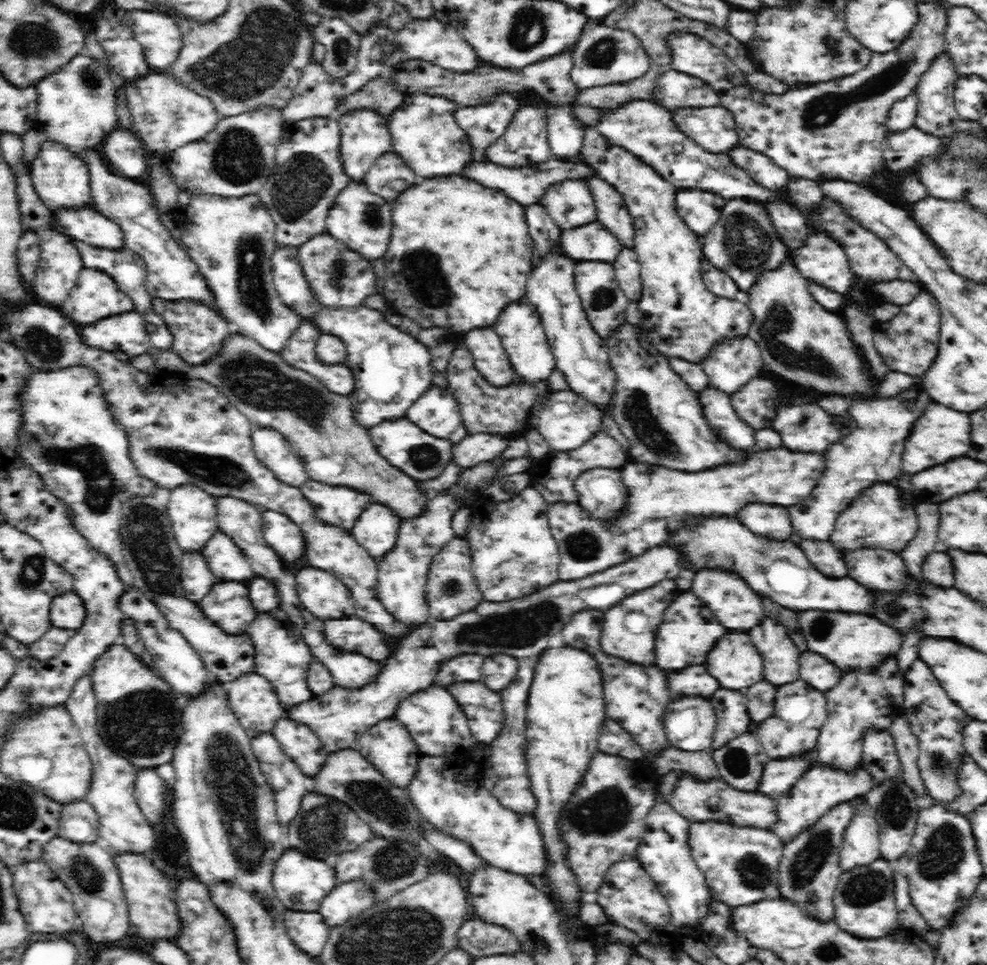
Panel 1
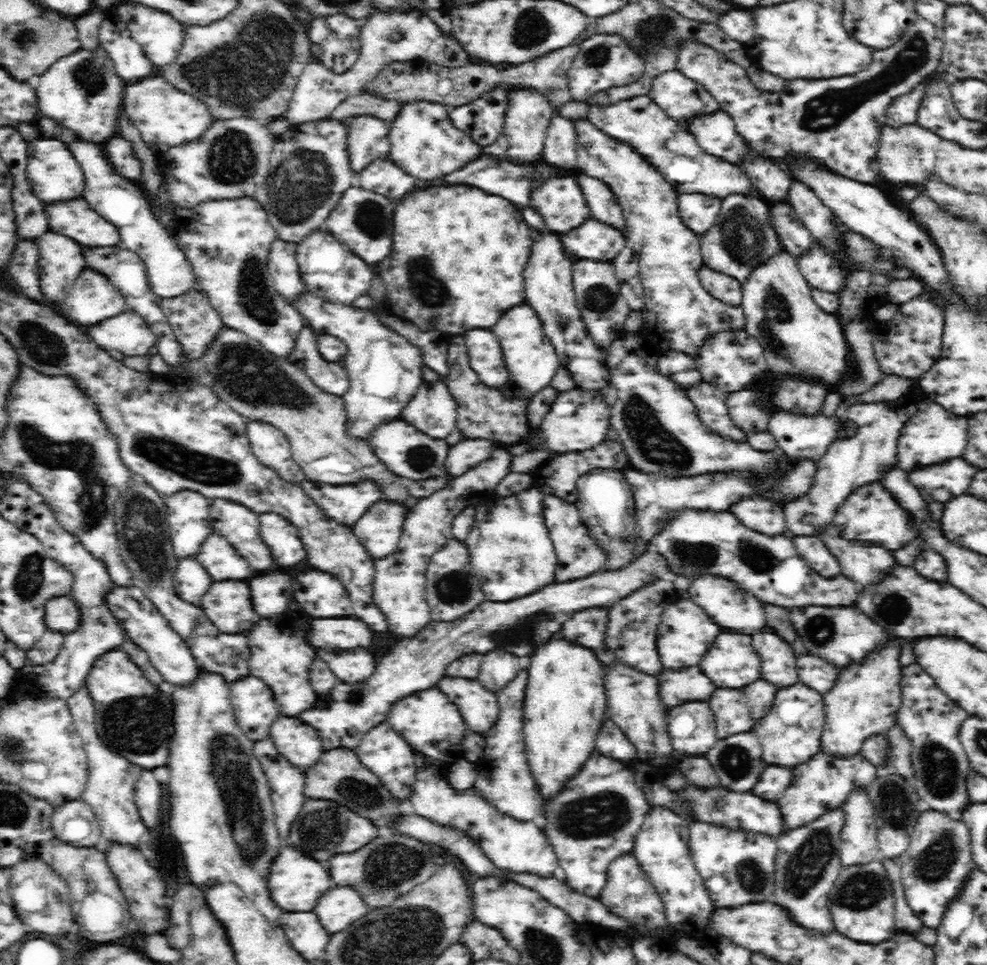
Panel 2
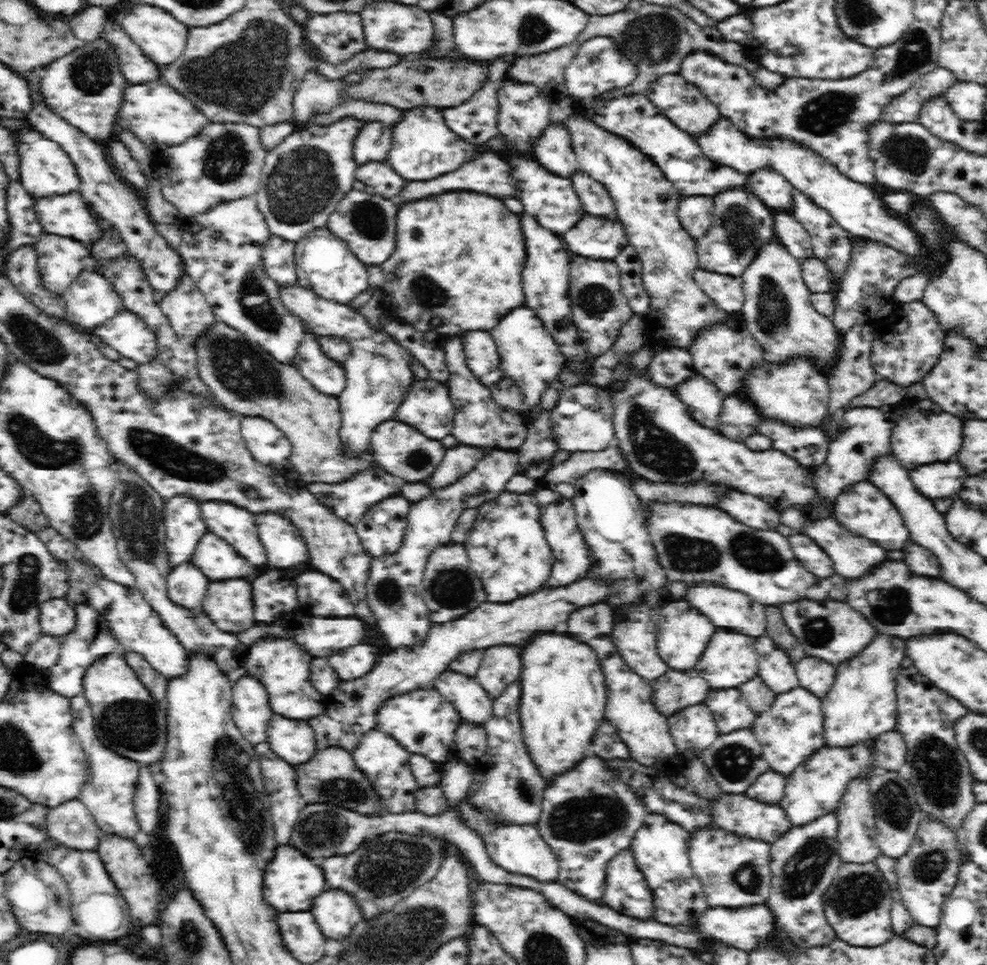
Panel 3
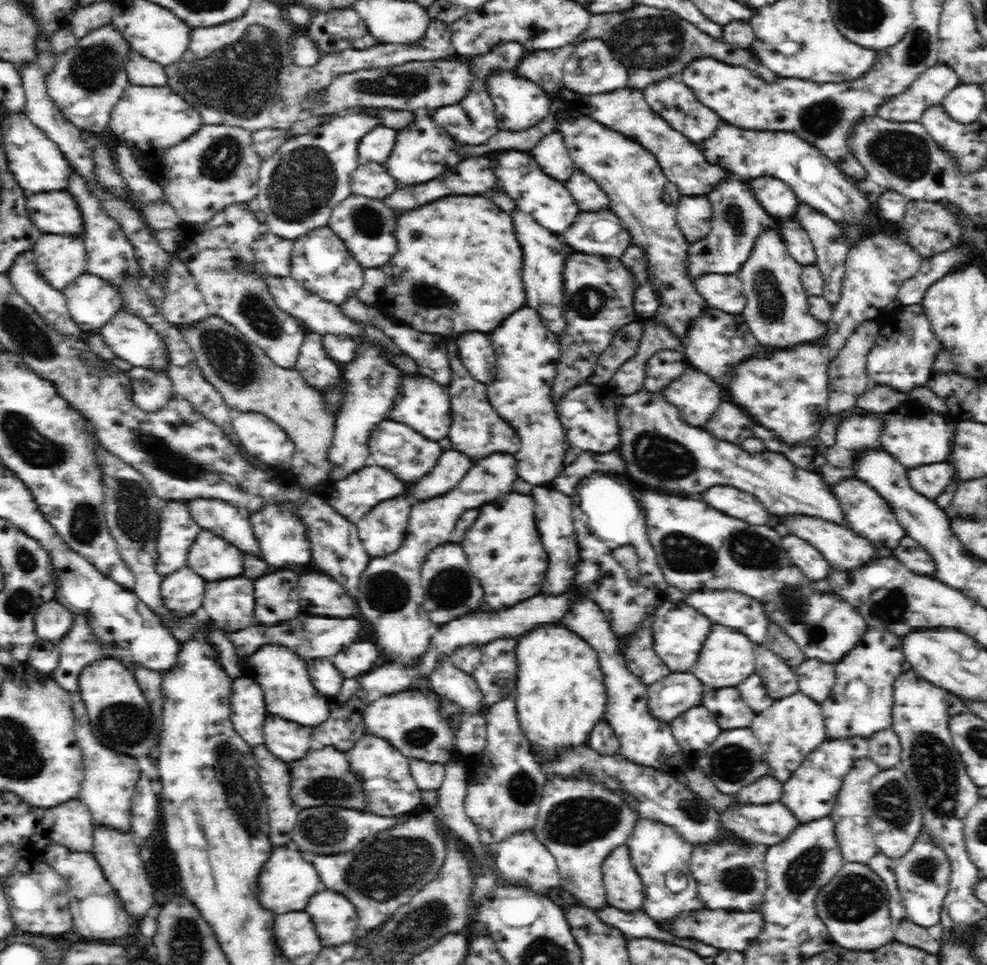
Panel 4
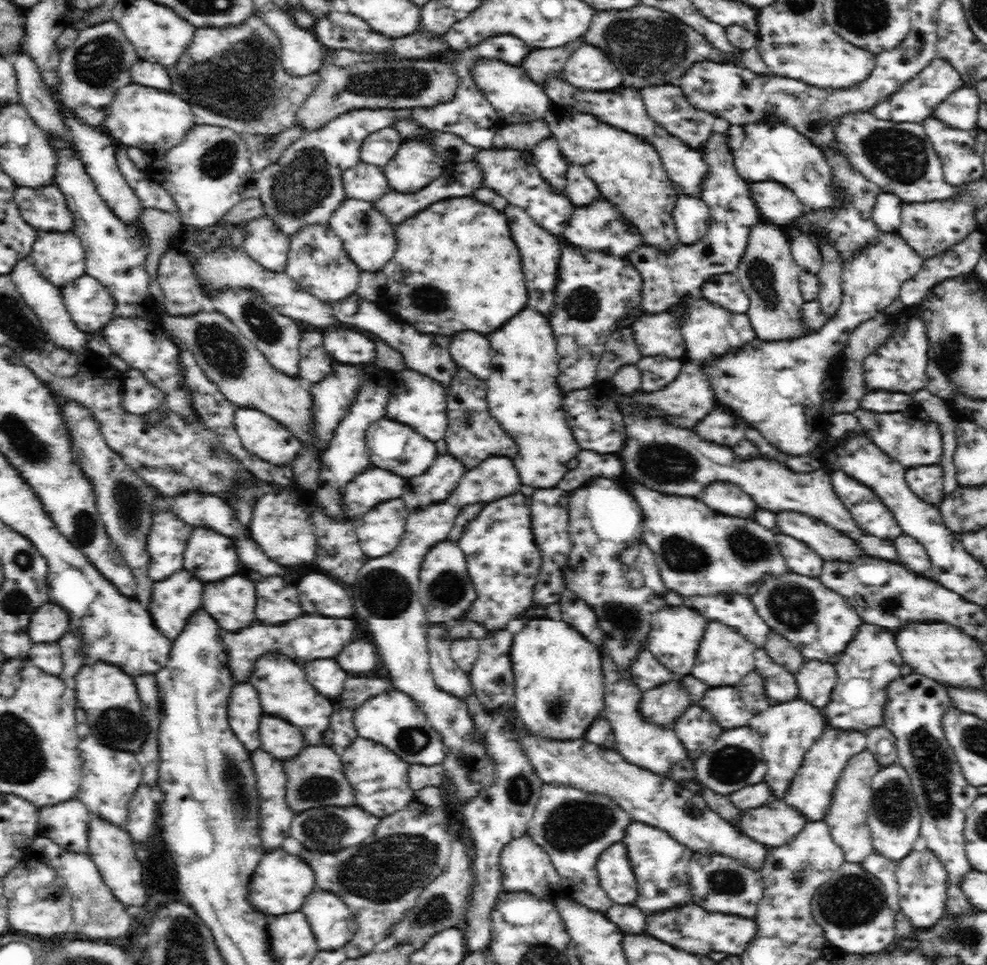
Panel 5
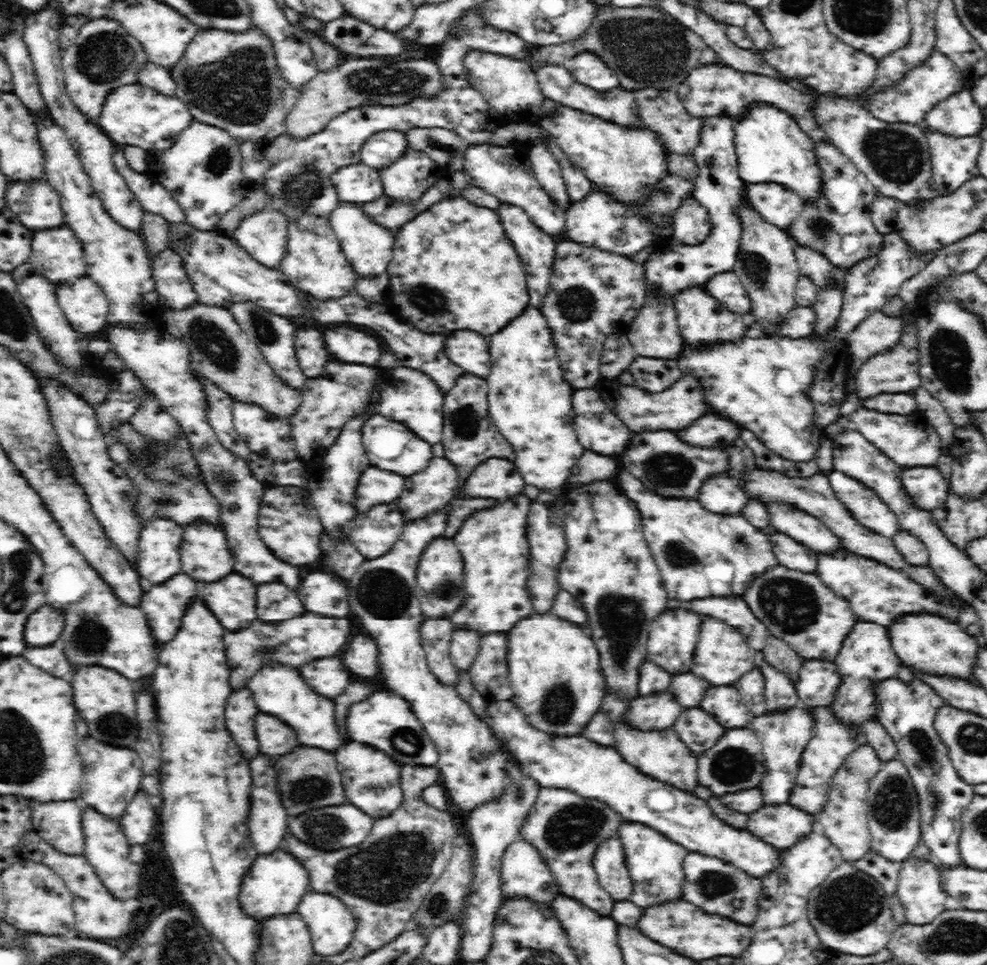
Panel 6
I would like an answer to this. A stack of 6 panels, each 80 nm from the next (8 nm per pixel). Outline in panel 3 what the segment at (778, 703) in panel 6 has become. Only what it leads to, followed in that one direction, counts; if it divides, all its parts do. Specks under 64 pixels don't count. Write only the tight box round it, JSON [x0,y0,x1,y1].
[756,635,799,694]

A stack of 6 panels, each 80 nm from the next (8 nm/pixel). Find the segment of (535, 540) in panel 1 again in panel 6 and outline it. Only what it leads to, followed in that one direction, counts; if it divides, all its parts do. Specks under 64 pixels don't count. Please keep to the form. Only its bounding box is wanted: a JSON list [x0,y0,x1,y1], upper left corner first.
[450,496,536,634]

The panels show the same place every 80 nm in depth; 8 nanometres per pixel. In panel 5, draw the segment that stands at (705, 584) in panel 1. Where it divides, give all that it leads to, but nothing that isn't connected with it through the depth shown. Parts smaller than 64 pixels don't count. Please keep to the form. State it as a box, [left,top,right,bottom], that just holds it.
[684,594,770,648]

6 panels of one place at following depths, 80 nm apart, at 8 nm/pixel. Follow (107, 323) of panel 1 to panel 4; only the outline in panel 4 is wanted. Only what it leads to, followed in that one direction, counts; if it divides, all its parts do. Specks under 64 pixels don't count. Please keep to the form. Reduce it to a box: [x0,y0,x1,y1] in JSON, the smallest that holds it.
[100,310,169,373]

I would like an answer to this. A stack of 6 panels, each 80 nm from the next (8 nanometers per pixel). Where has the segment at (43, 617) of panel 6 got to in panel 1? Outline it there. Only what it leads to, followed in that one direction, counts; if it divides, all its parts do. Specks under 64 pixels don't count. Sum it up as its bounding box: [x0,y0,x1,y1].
[50,590,86,630]

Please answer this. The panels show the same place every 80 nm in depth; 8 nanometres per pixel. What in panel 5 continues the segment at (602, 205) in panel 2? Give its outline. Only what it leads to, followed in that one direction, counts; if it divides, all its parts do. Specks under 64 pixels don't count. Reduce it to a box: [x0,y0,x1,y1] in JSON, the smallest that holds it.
[564,163,602,207]

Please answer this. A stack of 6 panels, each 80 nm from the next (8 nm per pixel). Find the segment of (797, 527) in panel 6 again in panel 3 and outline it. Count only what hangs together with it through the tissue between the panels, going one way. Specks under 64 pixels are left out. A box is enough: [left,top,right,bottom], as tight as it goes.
[801,516,887,578]

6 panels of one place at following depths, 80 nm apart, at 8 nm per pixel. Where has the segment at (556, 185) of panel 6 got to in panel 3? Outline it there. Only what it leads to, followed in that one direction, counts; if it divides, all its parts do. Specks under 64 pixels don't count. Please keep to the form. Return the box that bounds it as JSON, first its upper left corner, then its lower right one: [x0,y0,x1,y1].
[532,122,578,178]

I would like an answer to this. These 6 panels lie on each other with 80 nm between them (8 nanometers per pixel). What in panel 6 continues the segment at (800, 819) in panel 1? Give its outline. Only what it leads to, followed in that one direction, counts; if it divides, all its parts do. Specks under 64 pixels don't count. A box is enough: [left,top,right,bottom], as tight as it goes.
[789,706,867,816]

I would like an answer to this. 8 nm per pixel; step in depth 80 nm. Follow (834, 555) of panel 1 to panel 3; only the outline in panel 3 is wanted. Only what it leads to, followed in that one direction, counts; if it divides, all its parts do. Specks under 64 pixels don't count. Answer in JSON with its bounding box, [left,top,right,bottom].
[787,533,834,580]

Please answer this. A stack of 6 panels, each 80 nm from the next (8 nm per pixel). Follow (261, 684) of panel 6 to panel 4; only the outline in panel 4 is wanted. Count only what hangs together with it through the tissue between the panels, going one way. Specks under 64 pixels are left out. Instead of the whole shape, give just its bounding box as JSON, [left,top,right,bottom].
[244,646,328,728]

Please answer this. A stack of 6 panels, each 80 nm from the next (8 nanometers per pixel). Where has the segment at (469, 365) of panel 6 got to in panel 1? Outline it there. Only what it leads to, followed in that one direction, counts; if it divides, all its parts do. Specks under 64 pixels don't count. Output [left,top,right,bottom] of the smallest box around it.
[464,328,514,387]

